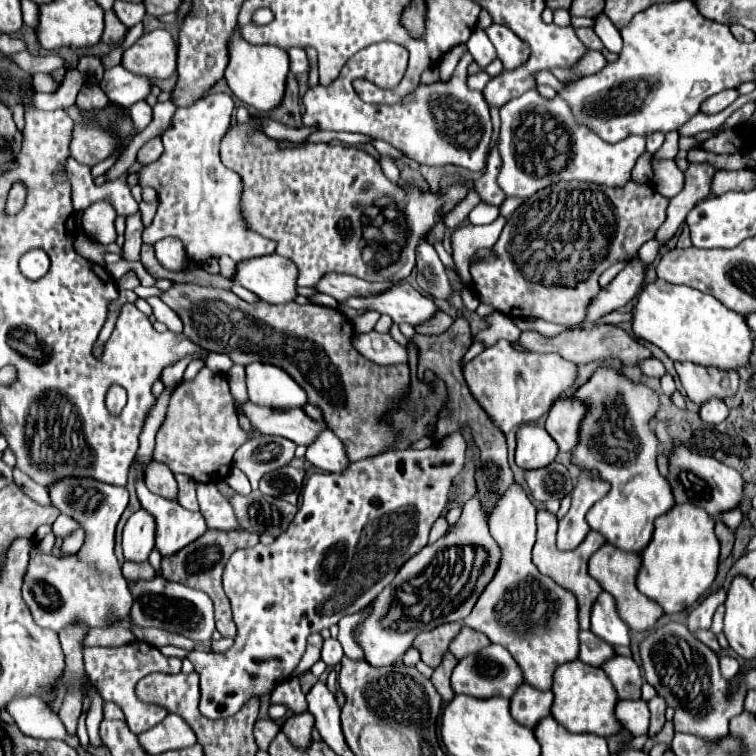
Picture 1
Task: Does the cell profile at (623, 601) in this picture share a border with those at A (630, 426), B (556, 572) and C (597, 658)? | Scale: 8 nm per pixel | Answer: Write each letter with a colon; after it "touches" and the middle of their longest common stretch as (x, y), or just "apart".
A: touches (622, 549)
B: touches (587, 568)
C: apart

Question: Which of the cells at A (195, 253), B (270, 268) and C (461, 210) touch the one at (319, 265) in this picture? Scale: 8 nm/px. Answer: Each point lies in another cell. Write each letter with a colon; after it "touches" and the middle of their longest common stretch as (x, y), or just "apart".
A: touches (241, 195)
B: touches (291, 262)
C: touches (456, 205)

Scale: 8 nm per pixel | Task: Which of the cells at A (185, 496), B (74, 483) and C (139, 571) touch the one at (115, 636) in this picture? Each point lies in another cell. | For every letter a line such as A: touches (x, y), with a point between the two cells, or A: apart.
A: apart
B: touches (101, 626)
C: apart

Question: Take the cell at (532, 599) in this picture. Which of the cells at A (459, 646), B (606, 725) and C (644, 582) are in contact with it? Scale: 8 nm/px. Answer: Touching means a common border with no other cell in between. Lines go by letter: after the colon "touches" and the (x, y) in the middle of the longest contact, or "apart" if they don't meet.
A: touches (479, 632)
B: touches (557, 667)
C: apart

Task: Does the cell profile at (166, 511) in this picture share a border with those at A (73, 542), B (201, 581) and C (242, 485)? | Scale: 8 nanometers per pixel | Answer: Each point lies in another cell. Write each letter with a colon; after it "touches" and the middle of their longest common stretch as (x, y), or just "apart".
A: apart
B: touches (185, 546)
C: apart

